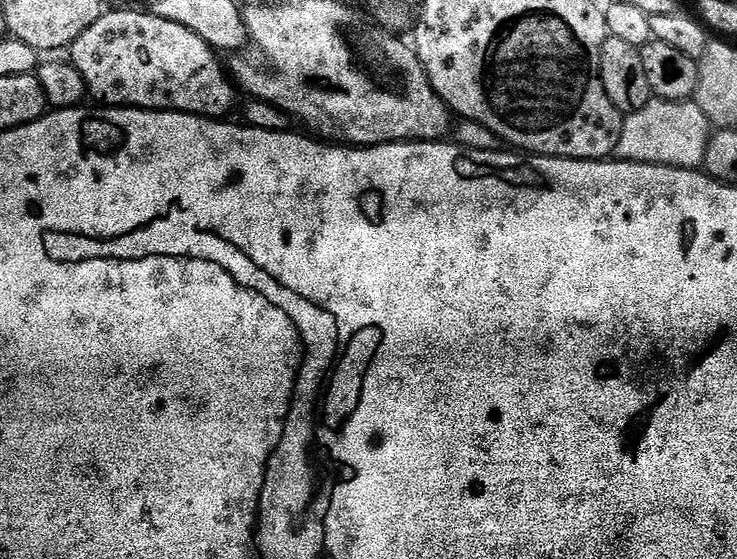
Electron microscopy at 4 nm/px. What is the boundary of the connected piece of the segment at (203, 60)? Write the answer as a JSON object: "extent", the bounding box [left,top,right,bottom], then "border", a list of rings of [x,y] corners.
{"extent":[70,10,237,118],"border":[[[148,10],[105,11],[94,26],[87,28],[84,35],[73,42],[70,55],[71,63],[76,65],[86,82],[89,97],[93,101],[101,100],[104,106],[224,118],[236,104],[237,89],[226,68],[220,65],[221,57],[216,49],[198,38],[194,30],[153,16]]]}

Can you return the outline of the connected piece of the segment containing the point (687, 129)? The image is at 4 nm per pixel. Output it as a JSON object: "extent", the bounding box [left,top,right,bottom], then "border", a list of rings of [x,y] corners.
{"extent":[620,98,710,170],"border":[[[653,98],[645,108],[625,119],[620,143],[625,157],[642,157],[645,164],[665,164],[671,168],[696,170],[708,156],[710,125],[706,114],[702,114],[694,102]]]}

